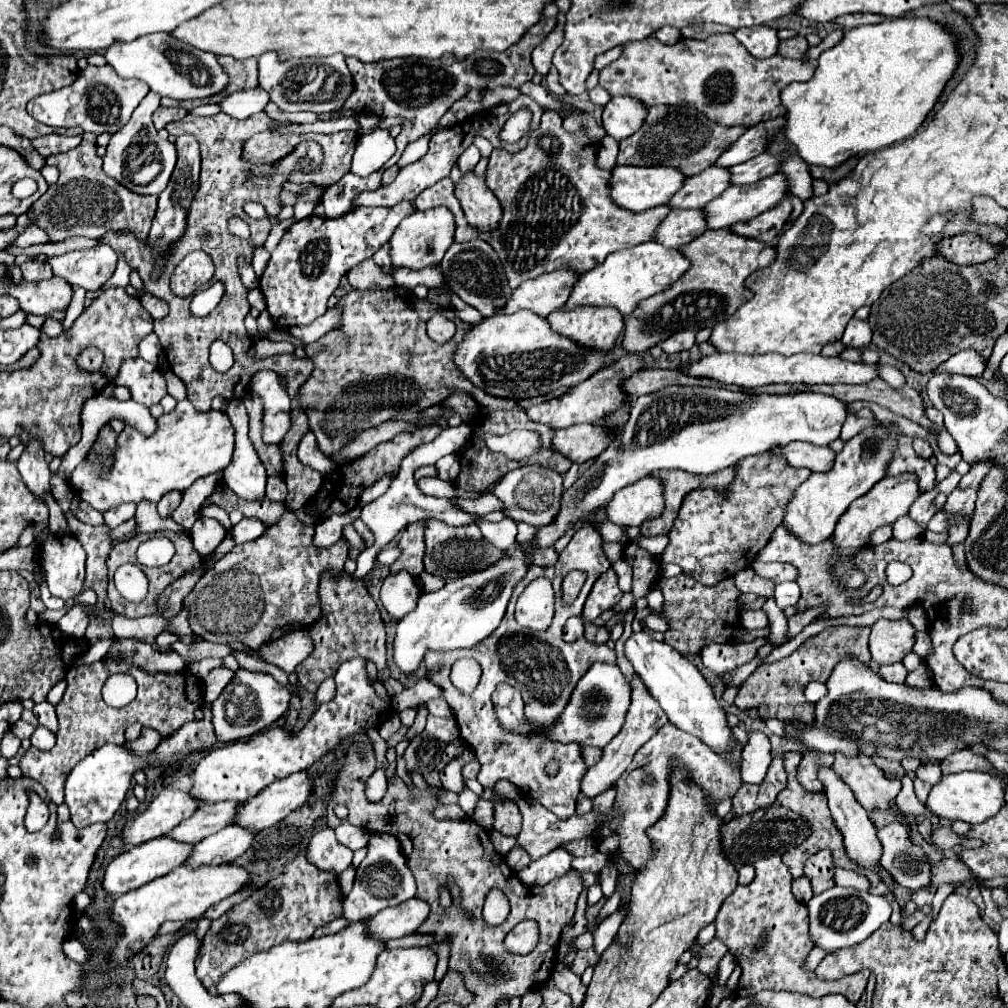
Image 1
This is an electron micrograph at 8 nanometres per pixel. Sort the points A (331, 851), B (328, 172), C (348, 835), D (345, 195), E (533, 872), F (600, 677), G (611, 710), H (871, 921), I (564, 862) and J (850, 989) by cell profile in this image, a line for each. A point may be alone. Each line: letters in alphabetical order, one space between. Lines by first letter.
A
B
C
D
E I
F G
H
J

